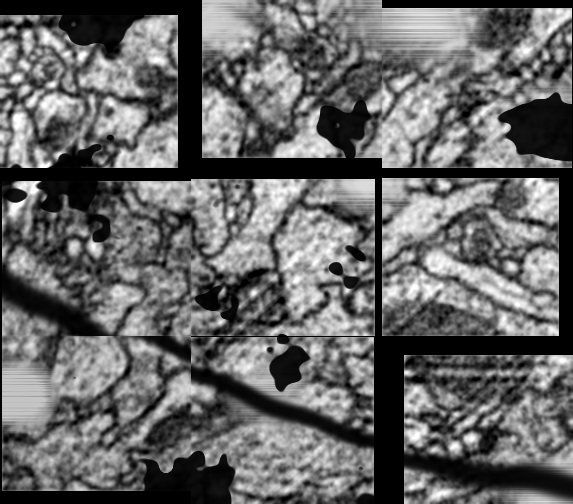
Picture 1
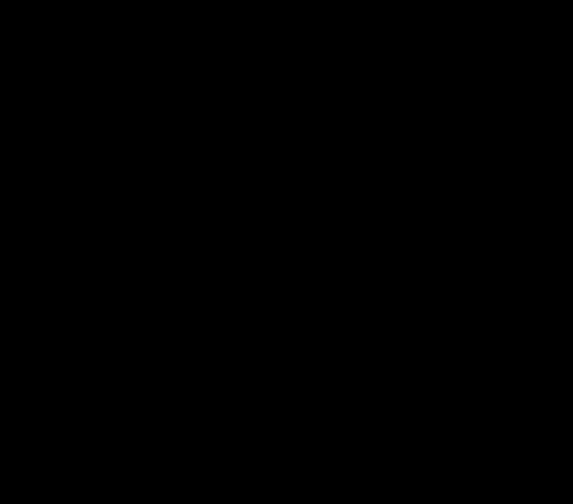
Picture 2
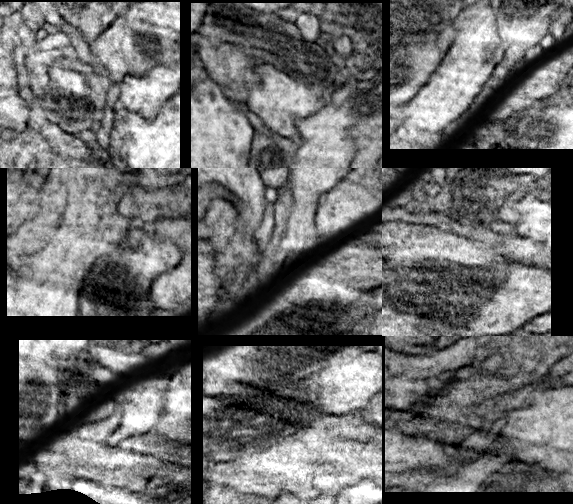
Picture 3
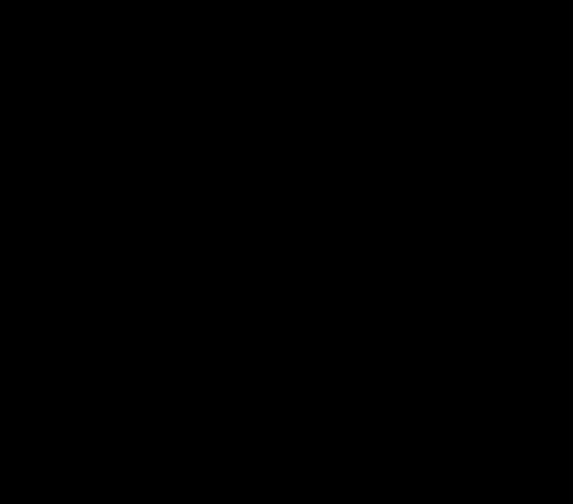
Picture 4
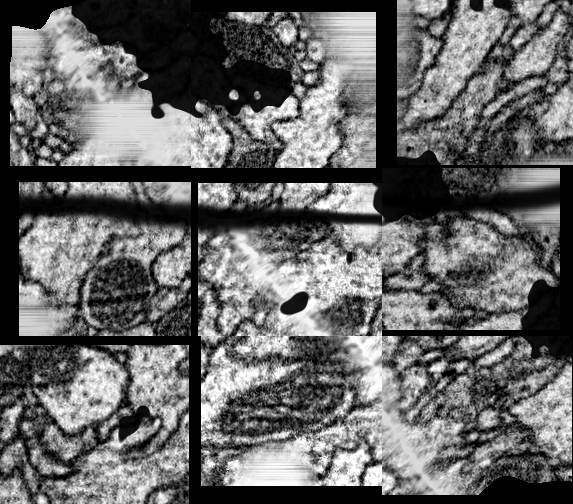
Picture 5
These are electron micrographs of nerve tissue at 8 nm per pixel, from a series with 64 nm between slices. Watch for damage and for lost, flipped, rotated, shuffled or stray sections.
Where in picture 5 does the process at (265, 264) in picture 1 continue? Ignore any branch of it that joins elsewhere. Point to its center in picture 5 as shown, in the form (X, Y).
(312, 139)

